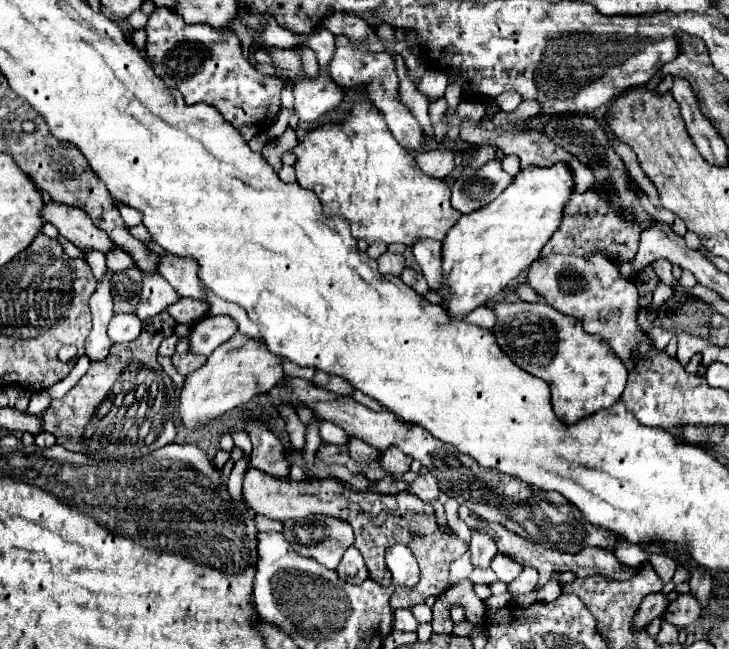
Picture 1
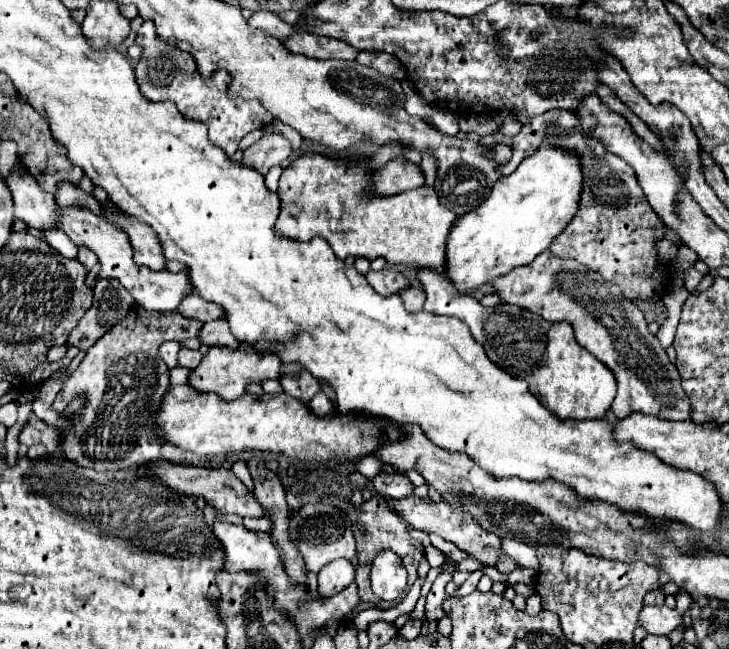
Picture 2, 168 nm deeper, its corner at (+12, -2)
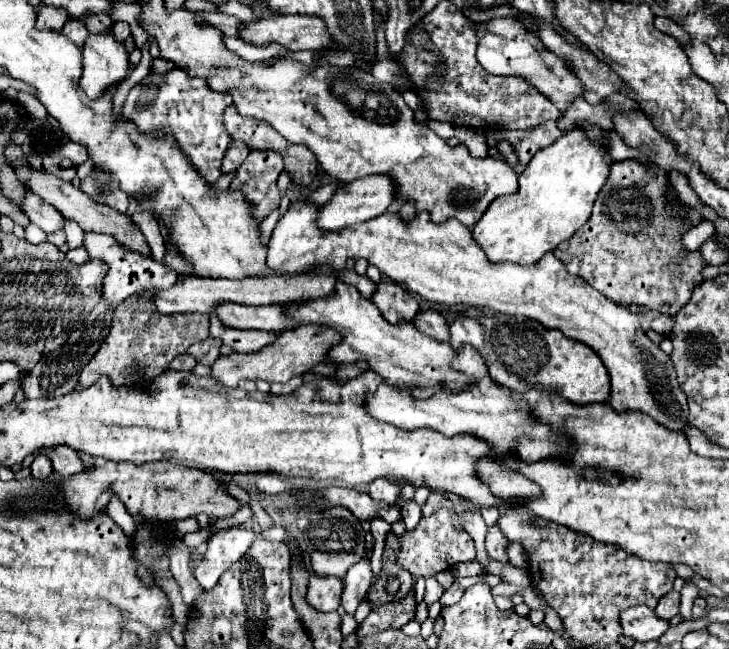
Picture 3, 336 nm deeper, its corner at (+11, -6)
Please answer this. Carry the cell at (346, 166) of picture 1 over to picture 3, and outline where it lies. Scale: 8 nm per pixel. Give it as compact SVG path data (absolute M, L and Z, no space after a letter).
M303 200L293 202L277 222L267 244L267 268L275 274L299 274L323 264L341 270L347 258L365 258L411 294L419 294L429 302L441 306L467 304L537 320L545 328L559 330L567 338L587 344L601 356L611 376L609 404L615 410L639 410L671 430L687 426L687 396L677 384L675 368L669 356L645 336L637 314L629 312L623 304L611 302L585 284L583 278L571 276L553 252L547 252L529 266L493 264L473 240L469 228L457 220L435 224L427 212L415 214L413 222L403 222L399 214L385 212L341 232L321 232L315 220L317 206Z

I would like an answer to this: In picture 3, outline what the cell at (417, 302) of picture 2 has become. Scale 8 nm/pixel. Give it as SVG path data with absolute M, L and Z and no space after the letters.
M433 310L419 312L415 316L413 324L419 332L425 332L429 338L433 338L437 342L449 342L449 328L439 312L433 312Z

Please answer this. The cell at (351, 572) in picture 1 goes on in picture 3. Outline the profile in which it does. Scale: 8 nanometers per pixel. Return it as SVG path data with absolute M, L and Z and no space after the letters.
M311 576L307 584L305 600L309 606L317 608L317 612L333 612L339 608L341 596L341 578L335 576Z

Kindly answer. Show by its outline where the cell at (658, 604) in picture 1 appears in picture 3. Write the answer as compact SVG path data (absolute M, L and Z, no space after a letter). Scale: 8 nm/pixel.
M671 592L671 594L663 596L663 598L659 600L655 612L657 612L657 616L659 616L661 620L667 620L667 622L669 622L673 616L679 614L679 594L677 594L677 592Z

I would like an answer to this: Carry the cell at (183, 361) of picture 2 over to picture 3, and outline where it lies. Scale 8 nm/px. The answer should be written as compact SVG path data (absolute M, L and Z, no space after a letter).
M207 338L207 340L203 340L203 342L197 342L197 344L193 344L191 348L189 348L189 354L191 356L195 356L197 358L197 362L201 362L201 364L213 364L219 356L221 356L221 340L217 340L217 338Z

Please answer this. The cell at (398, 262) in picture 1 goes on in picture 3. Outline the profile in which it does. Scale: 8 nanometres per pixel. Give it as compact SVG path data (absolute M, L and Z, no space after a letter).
M381 282L377 286L373 302L381 310L381 316L391 324L397 324L401 320L413 320L413 316L419 312L417 300L409 292L405 292L399 284Z

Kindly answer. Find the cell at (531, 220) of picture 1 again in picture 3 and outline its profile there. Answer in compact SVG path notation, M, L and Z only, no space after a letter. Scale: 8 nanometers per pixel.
M583 128L569 130L531 158L519 176L519 192L499 196L475 224L473 238L491 262L533 264L545 252L569 240L589 220L611 164L613 158L605 142L589 140Z

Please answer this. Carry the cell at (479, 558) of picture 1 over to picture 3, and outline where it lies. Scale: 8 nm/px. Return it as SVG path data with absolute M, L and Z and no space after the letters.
M455 582L449 590L445 590L445 592L441 594L439 604L441 604L441 606L451 606L451 604L455 604L455 602L461 598L461 594L463 594L463 588Z

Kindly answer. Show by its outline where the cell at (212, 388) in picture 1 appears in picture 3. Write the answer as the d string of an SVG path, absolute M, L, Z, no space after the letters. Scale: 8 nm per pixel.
M305 324L295 330L283 332L277 336L277 340L271 346L265 346L261 352L253 354L231 354L231 356L219 356L213 364L213 378L227 386L237 386L239 380L267 380L267 382L289 382L293 376L301 376L309 372L313 366L327 360L329 350L339 344L343 336L327 326L319 324Z

